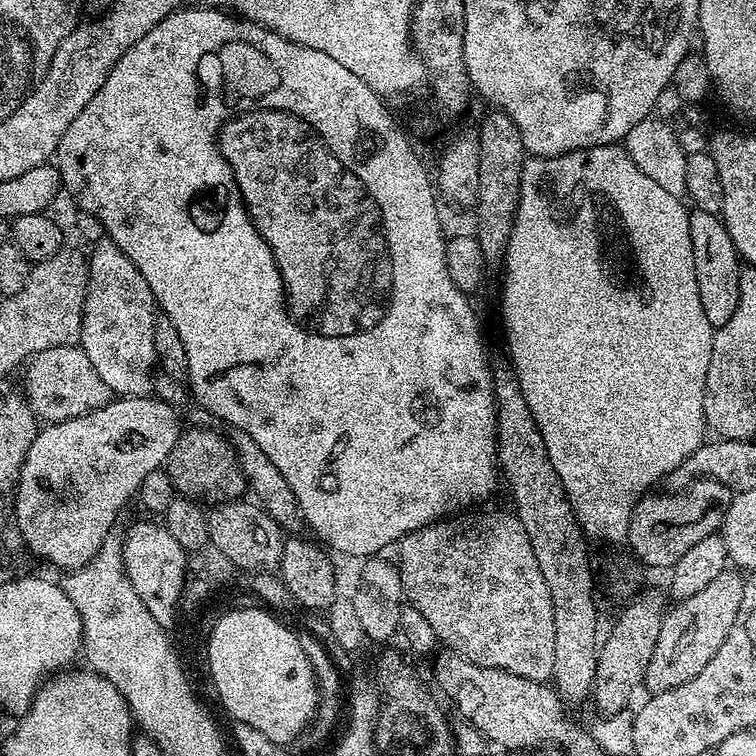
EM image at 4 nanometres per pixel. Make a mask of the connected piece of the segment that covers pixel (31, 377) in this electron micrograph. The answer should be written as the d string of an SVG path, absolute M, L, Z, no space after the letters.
M58 346L37 352L27 361L23 372L22 393L40 422L57 424L63 420L85 416L109 403L114 396L106 382L102 382L98 370L94 370L94 362L86 358L83 348L79 346Z

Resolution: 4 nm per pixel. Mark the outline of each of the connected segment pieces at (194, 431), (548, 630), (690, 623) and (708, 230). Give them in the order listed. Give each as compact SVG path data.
M192 426L181 431L180 440L174 446L174 450L168 456L166 471L170 474L170 482L174 482L177 493L188 497L198 504L215 506L225 504L231 500L241 499L246 492L246 481L244 472L240 468L240 460L236 457L236 451L232 448L232 441L227 435L220 432L211 432L208 426Z
M511 511L480 512L477 516L468 515L472 514L453 514L445 519L437 520L434 524L427 524L424 528L414 530L398 541L398 549L400 548L398 567L407 603L413 608L422 610L426 622L430 622L430 626L434 626L437 641L445 649L457 652L462 658L466 658L478 666L506 670L510 674L516 674L527 680L551 681L555 670L555 606L552 604L546 578L543 577L543 572L539 569L538 559L536 559L534 549L530 544L530 538L527 537L522 522Z
M725 570L709 582L698 594L673 603L669 607L662 630L658 632L658 646L654 648L654 658L650 658L650 666L646 670L643 682L649 693L665 692L671 688L682 686L682 682L690 682L702 670L706 670L706 662L722 650L722 642L734 630L734 622L742 606L745 577L736 570Z
M693 207L688 213L688 221L690 242L694 246L694 274L698 278L698 298L702 298L702 310L706 310L706 322L710 322L715 330L726 326L734 310L738 310L738 282L742 261L719 215Z

